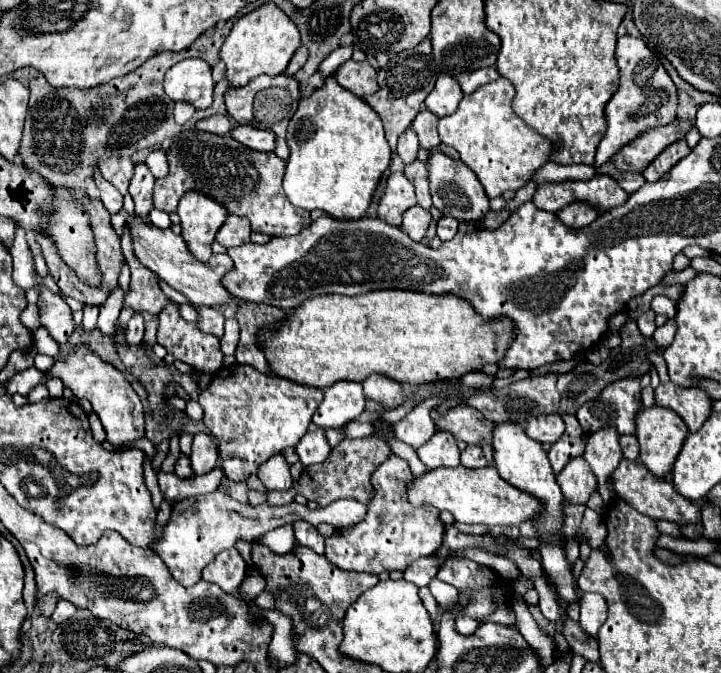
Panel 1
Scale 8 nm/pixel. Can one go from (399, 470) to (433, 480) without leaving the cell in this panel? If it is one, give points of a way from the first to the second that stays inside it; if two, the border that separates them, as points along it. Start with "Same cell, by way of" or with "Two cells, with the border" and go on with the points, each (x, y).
Two cells, with the border (416, 477), (415, 481), (408, 487), (408, 497), (411, 504), (413, 506), (431, 505), (440, 511)

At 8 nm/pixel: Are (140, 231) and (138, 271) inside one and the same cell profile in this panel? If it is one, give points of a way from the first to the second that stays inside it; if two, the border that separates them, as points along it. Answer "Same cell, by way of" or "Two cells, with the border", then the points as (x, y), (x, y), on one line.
Two cells, with the border (126, 225), (129, 228), (129, 232), (131, 232), (133, 252), (135, 252), (137, 260), (160, 279)

